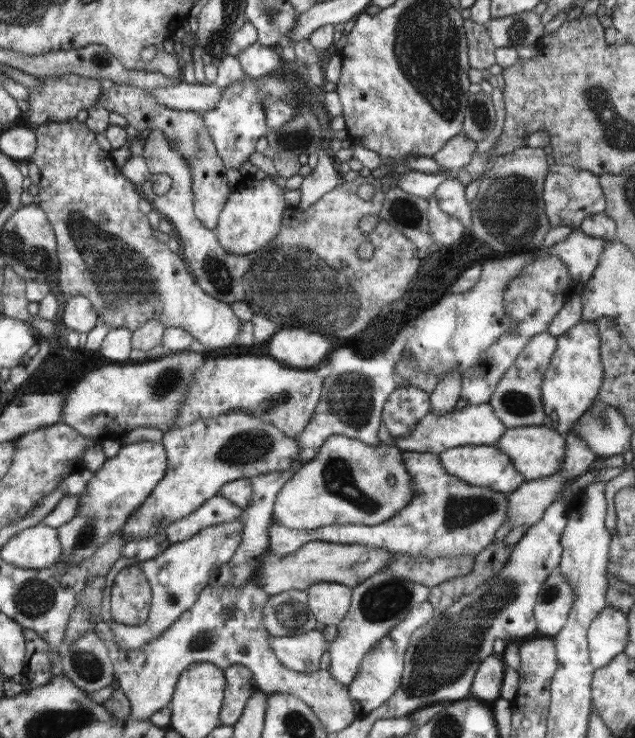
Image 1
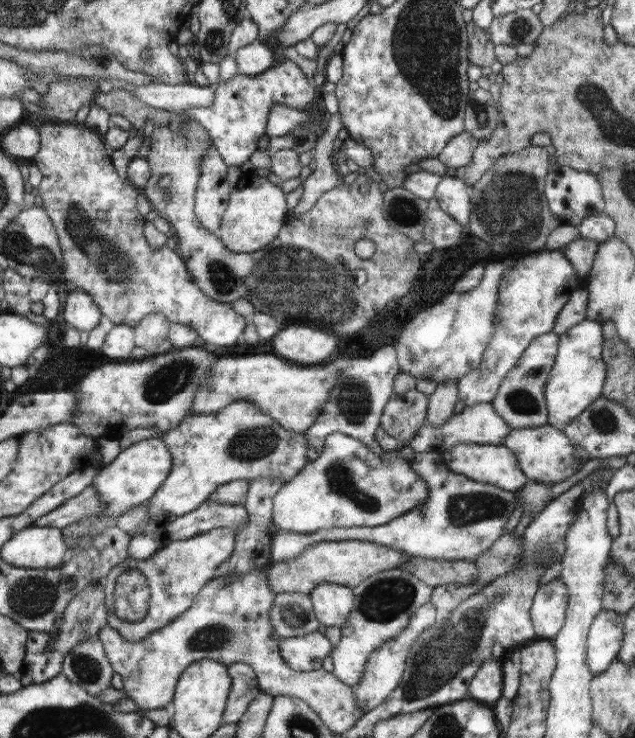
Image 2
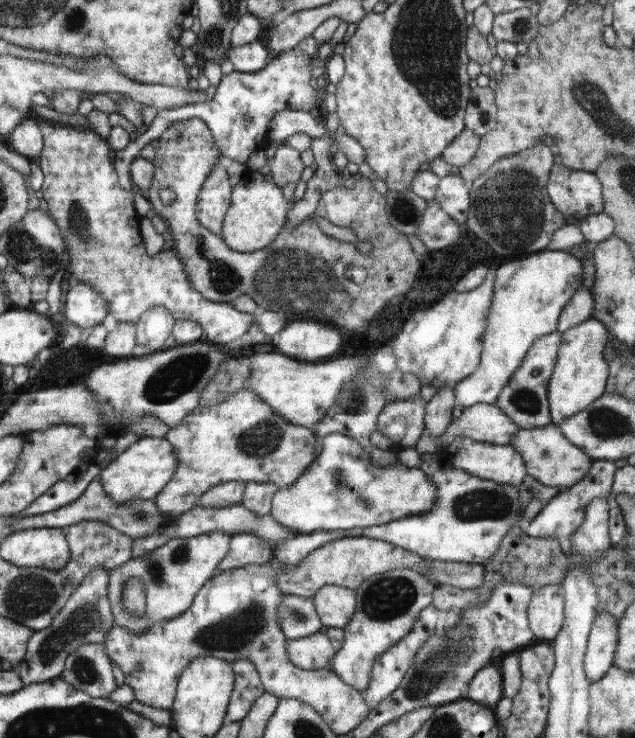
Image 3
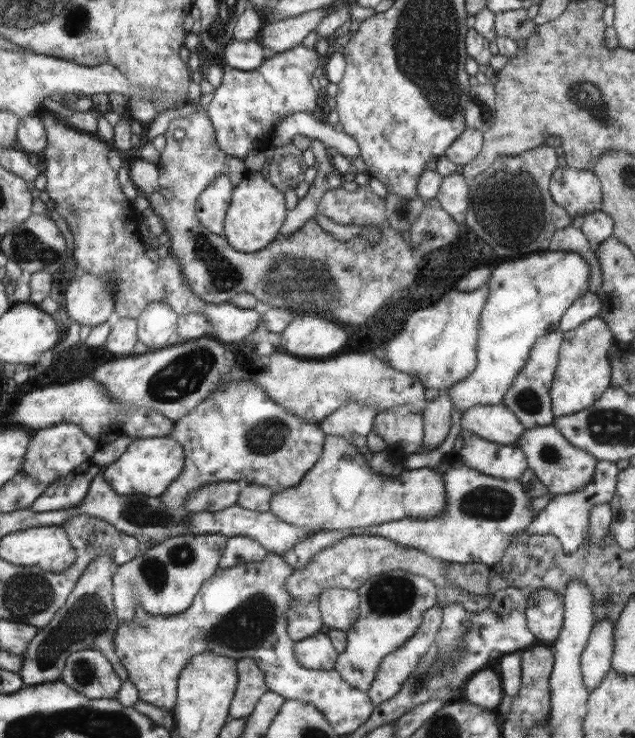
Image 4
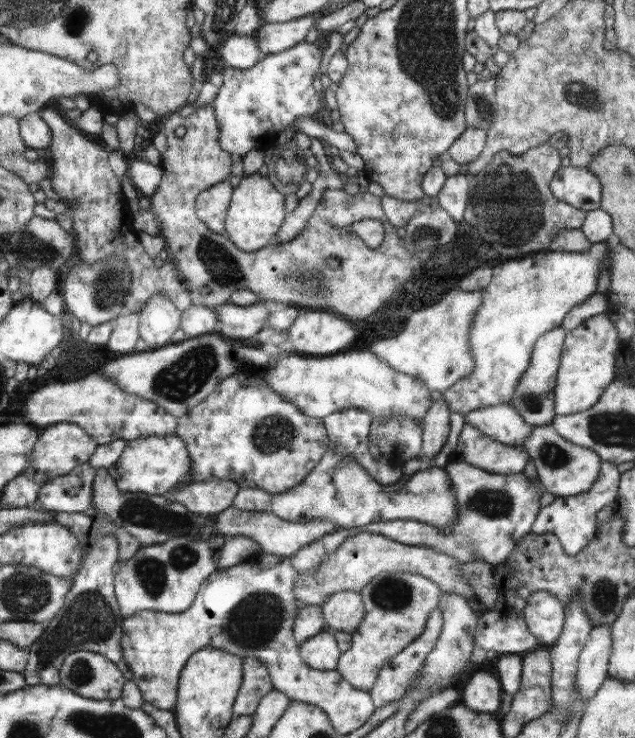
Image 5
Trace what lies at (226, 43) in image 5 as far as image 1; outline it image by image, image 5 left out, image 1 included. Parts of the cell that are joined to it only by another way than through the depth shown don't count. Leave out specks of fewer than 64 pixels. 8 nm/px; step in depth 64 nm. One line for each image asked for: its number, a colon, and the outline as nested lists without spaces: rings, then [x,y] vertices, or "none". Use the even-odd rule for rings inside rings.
1: [[[259,42],[245,48],[241,54],[237,54],[237,62],[241,64],[243,72],[249,78],[263,78],[265,74],[283,74],[283,58],[277,56],[271,48],[261,46]]]
2: [[[259,40],[249,46],[241,46],[233,54],[229,54],[229,58],[237,64],[239,74],[249,74],[249,76],[263,74],[267,68],[275,64],[273,52],[267,46],[263,46]]]
3: [[[255,40],[249,44],[239,44],[235,48],[229,48],[227,60],[239,72],[255,72],[273,60],[273,52],[267,52],[263,44]]]
4: [[[231,40],[225,48],[221,58],[229,68],[239,70],[253,70],[261,66],[263,60],[267,60],[271,54],[257,42],[257,40]]]

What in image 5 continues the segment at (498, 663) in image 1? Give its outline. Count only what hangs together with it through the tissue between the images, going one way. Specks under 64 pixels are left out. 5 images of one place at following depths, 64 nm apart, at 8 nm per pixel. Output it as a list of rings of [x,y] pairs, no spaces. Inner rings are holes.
[[[477,670],[463,688],[461,704],[465,704],[467,708],[475,712],[497,712],[499,714],[503,692],[505,690],[493,672],[489,674],[487,670],[483,672]]]

